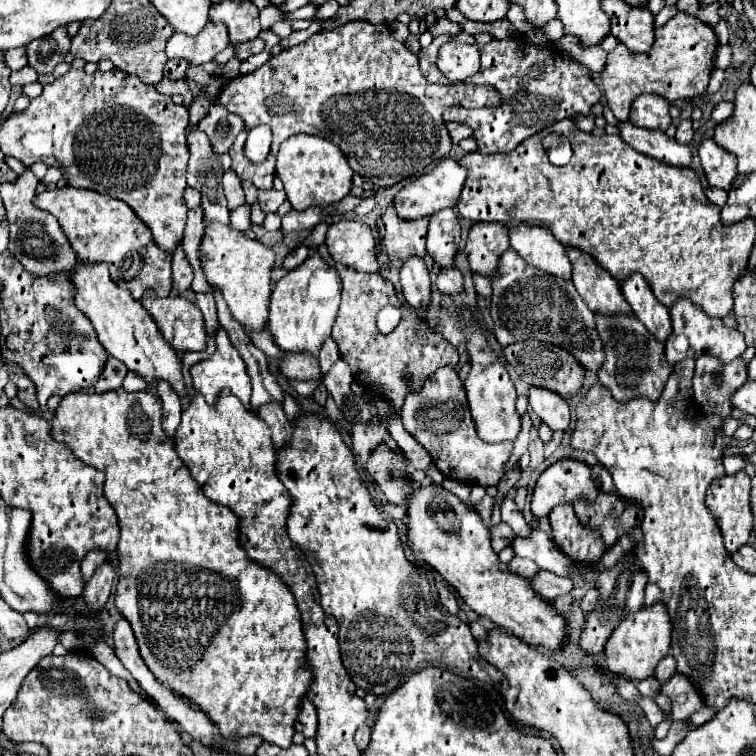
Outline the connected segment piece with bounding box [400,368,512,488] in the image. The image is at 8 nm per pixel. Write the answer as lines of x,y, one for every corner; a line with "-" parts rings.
440,368
424,380
420,392
408,392
400,408
404,428
430,454
436,468
446,476
472,486
496,486
504,476
504,466
512,450
512,442
486,444
478,438
464,384
454,368

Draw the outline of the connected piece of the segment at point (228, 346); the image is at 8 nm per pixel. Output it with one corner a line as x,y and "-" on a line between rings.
218,330
214,356
208,358
208,360
202,360
202,362
198,362
198,364
194,364
194,366
190,368
190,376
192,376
194,390
200,392
210,406
216,404
220,392
230,390
236,398
240,398
240,402
242,402
246,408
250,408
252,384
250,384
250,378
248,378
248,374
246,374
246,364
242,362
238,350
234,350
234,346
232,346
232,342
230,342
230,338
228,338
228,334
226,334
224,330

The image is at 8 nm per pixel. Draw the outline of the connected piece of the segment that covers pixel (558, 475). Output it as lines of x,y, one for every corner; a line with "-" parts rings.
570,458
560,460
538,478
532,492
532,514
548,516
556,504
572,504
578,498
594,502
598,492
590,466

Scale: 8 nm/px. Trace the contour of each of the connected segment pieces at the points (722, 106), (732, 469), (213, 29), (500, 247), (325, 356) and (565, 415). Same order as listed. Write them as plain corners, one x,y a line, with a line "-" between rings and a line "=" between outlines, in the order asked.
728,100
720,102
720,104
714,108
714,114
712,114
714,122
722,122
722,120
726,120
726,118
732,114
732,110
734,110
734,102
728,102
=
744,453
723,457
723,466
727,475
735,475
746,467
746,455
=
208,22
204,30
196,36
172,34
166,44
168,58
182,58
192,66
200,66
204,62
214,60
218,52
222,52
230,44
226,26
=
486,222
486,226
472,226
466,242
466,256
472,272
494,278
498,272
498,260
508,248
508,228
498,226
496,222
=
334,340
326,342
326,346
322,346
322,350
320,350
320,372
326,374
338,358
340,358
340,354
338,354
338,346
334,346
=
530,388
528,394
530,408
540,416
544,424
550,426
550,430
566,430
570,424
570,410
568,402
562,402
558,394
550,394
548,390

